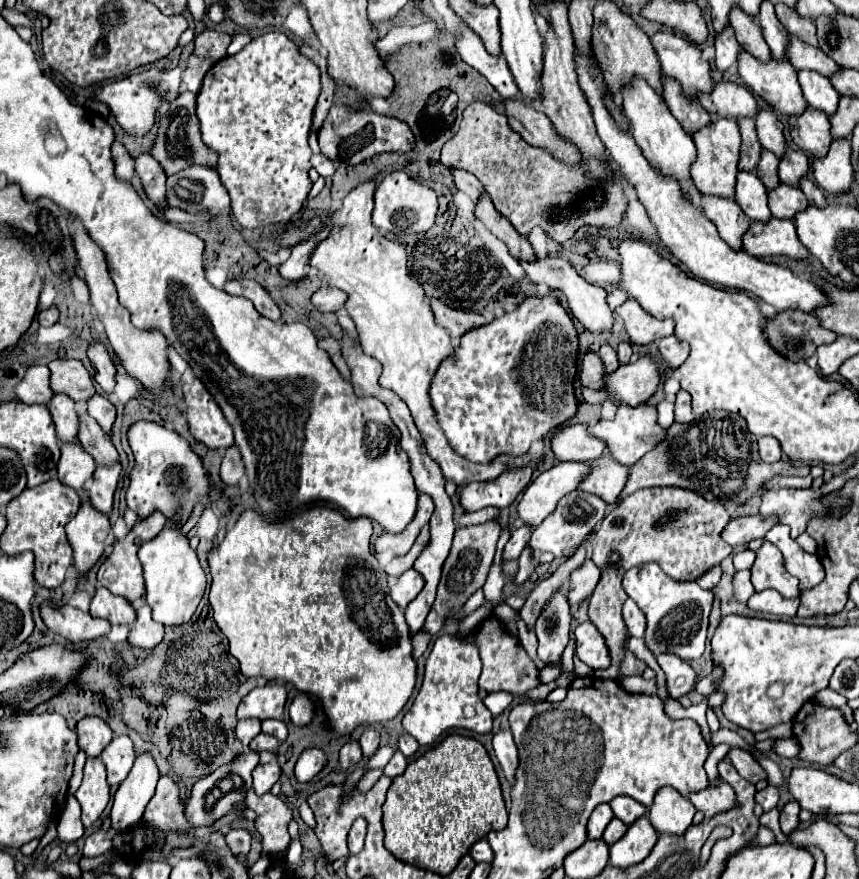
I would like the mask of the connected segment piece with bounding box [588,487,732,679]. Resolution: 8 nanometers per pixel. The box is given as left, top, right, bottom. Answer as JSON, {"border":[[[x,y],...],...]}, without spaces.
{"border":[[[680,487],[640,489],[622,499],[618,507],[604,517],[592,539],[592,561],[596,561],[596,565],[602,569],[602,577],[590,597],[588,617],[606,639],[612,663],[608,669],[594,671],[596,677],[616,679],[624,661],[628,639],[628,629],[622,619],[622,605],[628,599],[626,591],[622,589],[624,573],[634,565],[656,561],[662,563],[662,569],[678,581],[698,579],[732,553],[732,547],[720,537],[728,521],[730,517],[722,501],[706,501],[702,495]]]}

